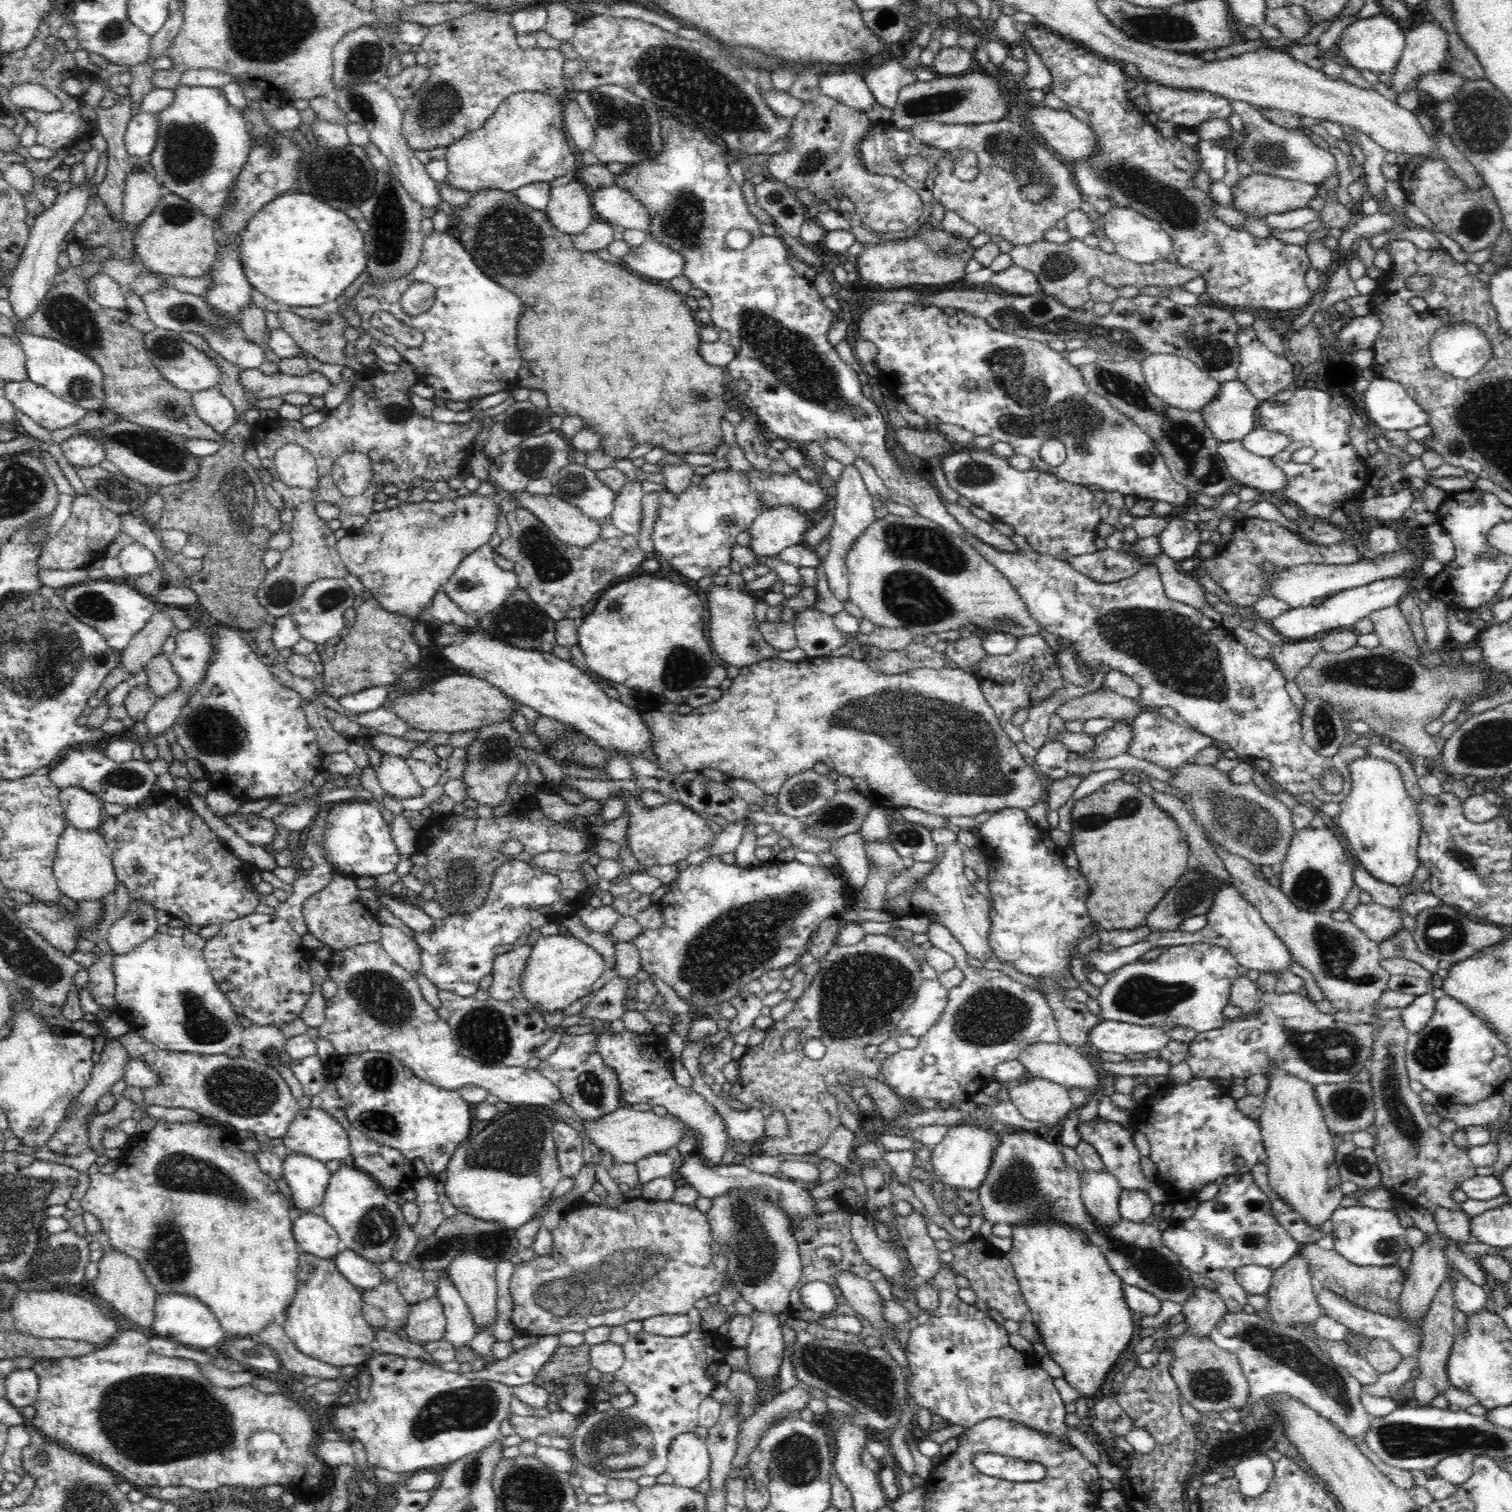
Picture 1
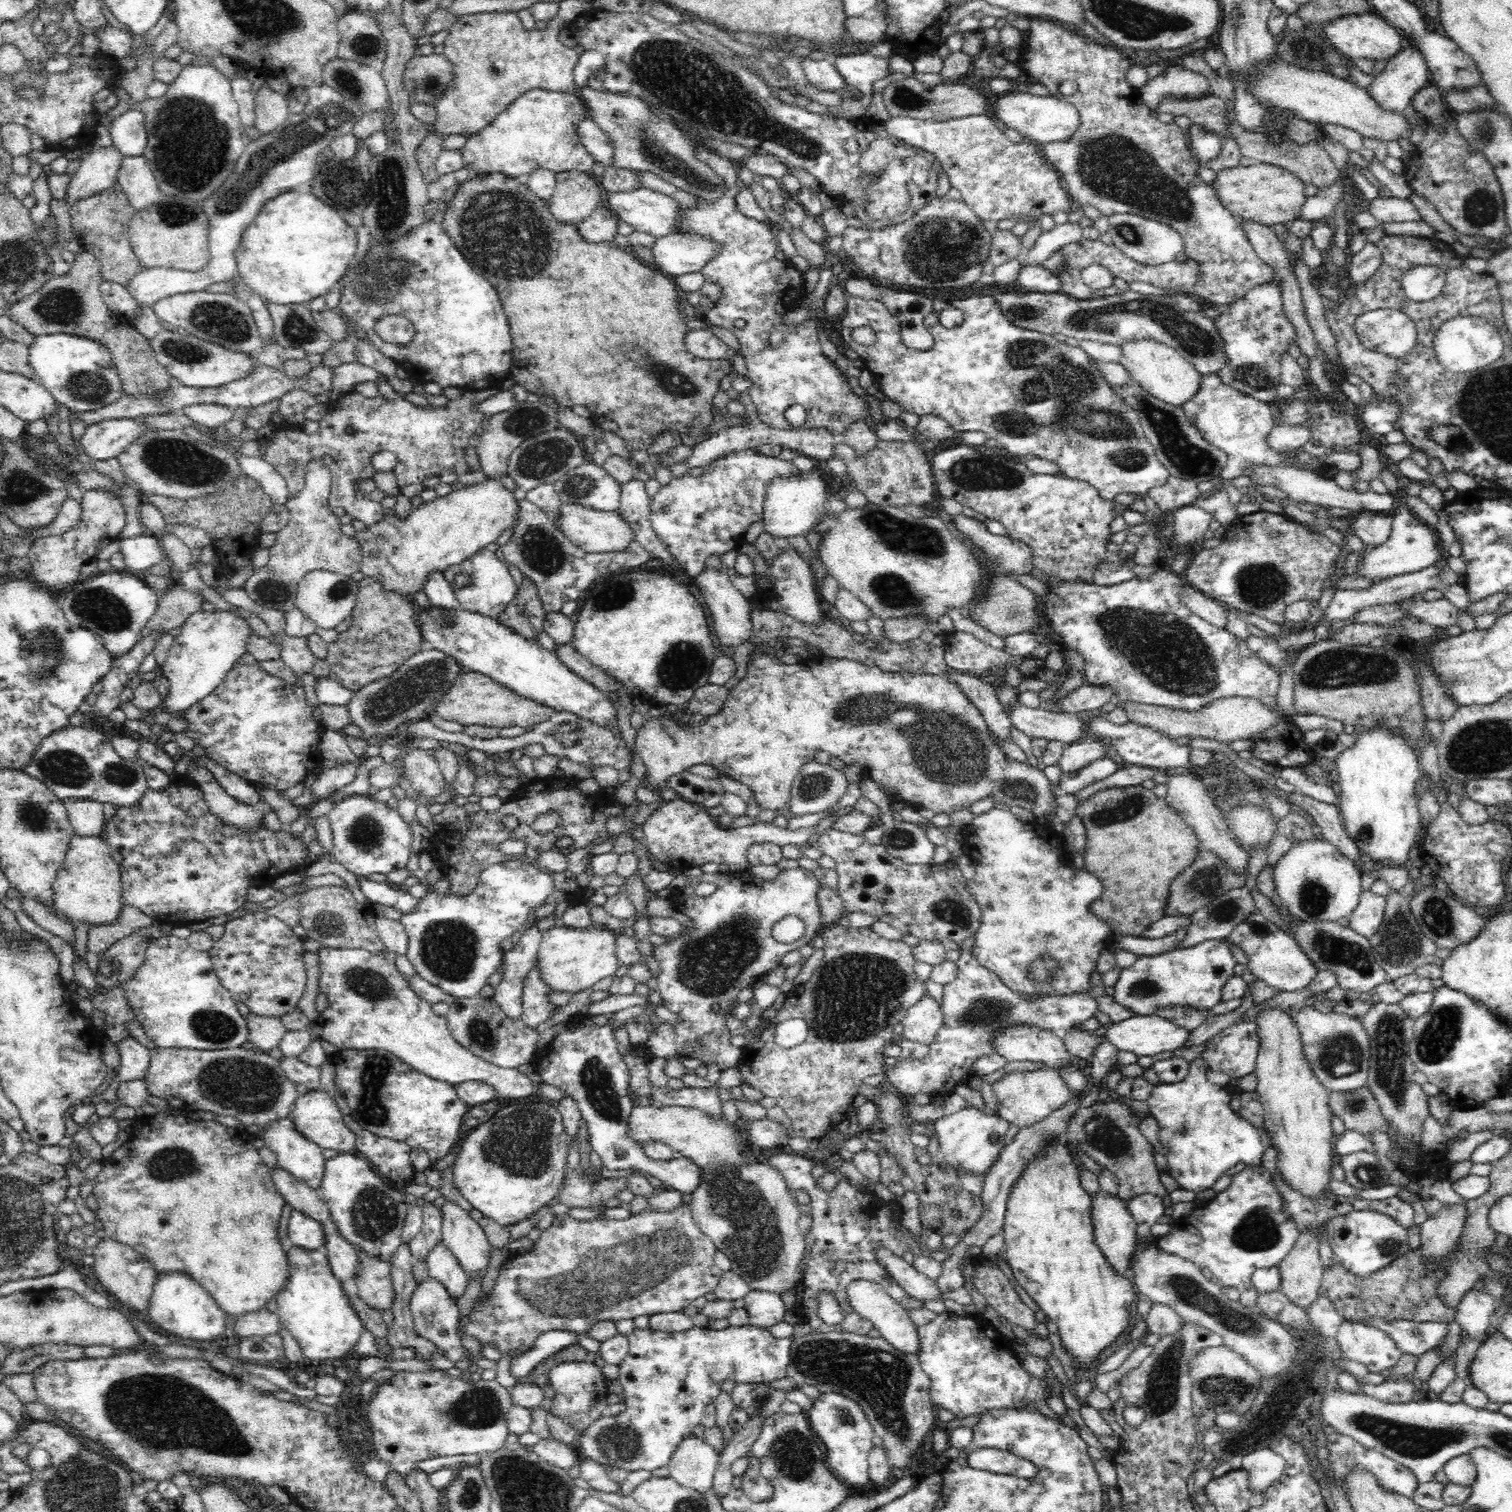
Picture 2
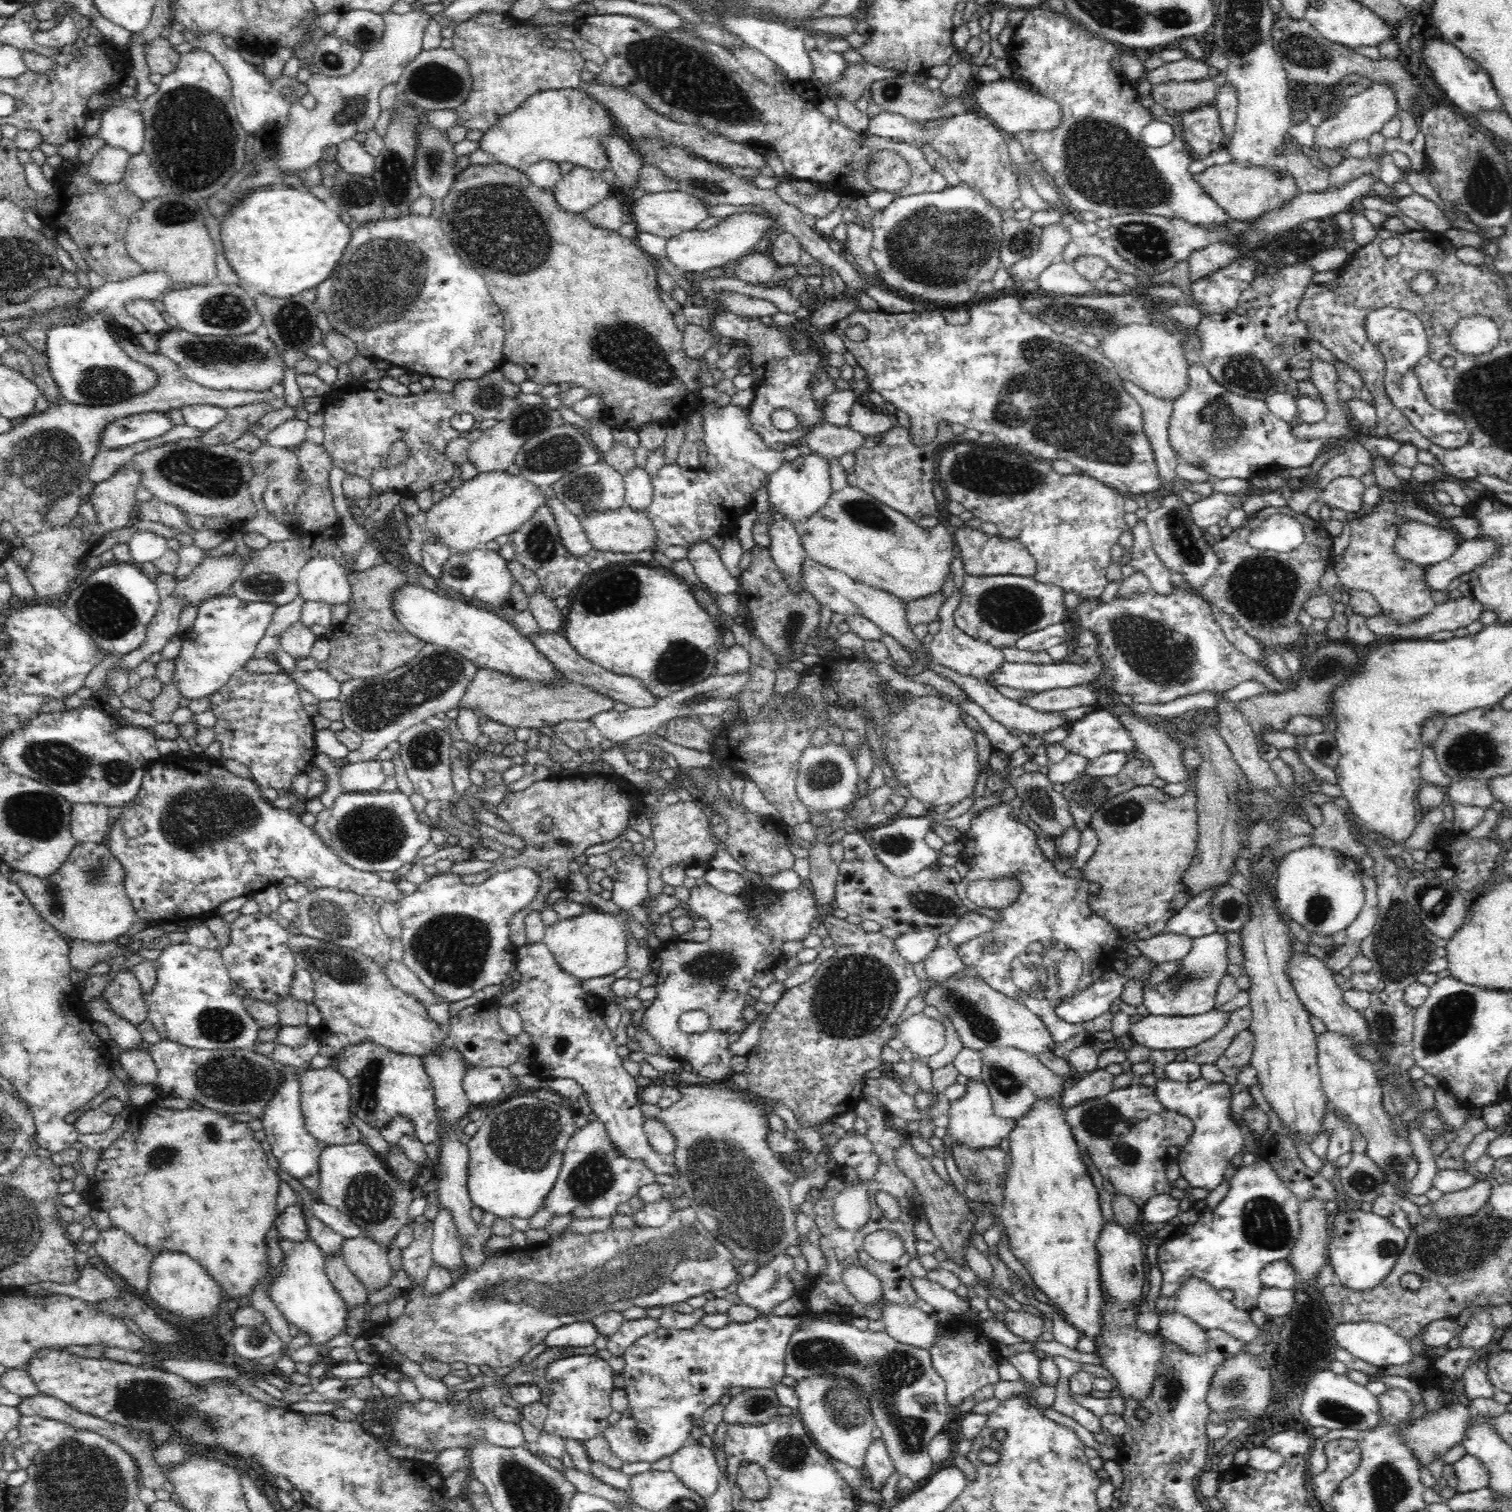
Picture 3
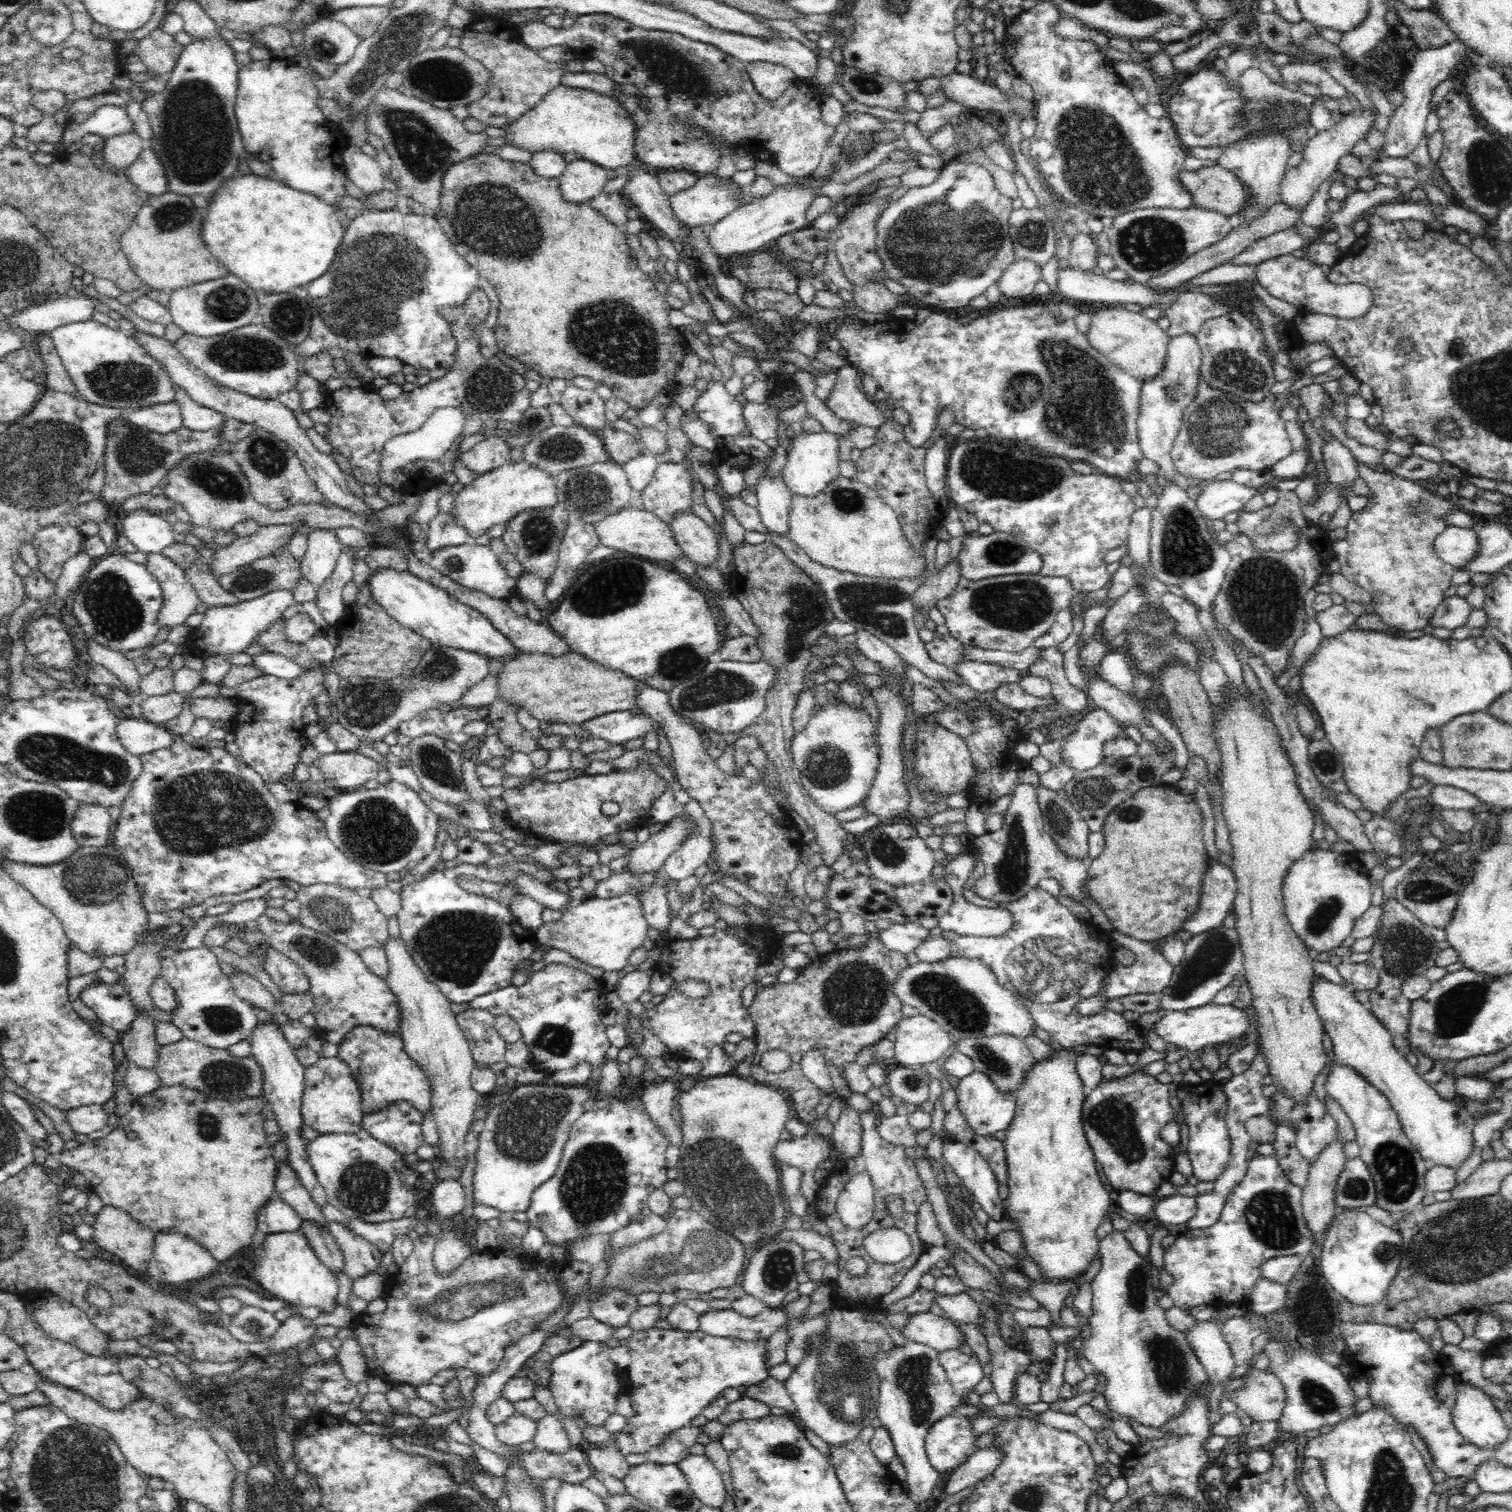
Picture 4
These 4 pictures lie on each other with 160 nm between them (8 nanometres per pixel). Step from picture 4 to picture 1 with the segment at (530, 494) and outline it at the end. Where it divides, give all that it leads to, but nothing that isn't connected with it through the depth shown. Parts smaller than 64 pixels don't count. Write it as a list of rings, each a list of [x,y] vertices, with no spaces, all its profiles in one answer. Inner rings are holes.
[[[461,492],[457,498],[453,500],[447,500],[441,498],[437,502],[428,501],[425,499],[419,503],[404,503],[395,508],[385,509],[383,512],[375,512],[369,518],[368,521],[361,528],[351,529],[344,538],[340,538],[336,542],[337,556],[340,557],[340,564],[344,568],[348,569],[348,574],[357,576],[364,585],[364,591],[376,599],[380,608],[386,609],[389,613],[396,613],[396,616],[406,616],[410,619],[419,620],[419,614],[422,610],[428,610],[430,608],[432,599],[440,587],[454,574],[454,571],[458,568],[458,565],[468,554],[472,554],[472,551],[484,544],[488,544],[488,541],[492,538],[492,535],[497,531],[498,514],[501,513],[500,499],[498,494],[492,497],[482,496],[480,494],[471,492]]]

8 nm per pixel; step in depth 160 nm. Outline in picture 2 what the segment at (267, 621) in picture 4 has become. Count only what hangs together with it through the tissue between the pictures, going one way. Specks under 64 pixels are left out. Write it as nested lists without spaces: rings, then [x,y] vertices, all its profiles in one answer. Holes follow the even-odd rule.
[[[198,610],[191,614],[181,626],[181,631],[174,636],[172,646],[167,651],[168,659],[160,668],[170,681],[170,692],[162,698],[161,705],[165,714],[186,711],[200,699],[206,698],[236,665],[242,654],[246,654],[248,638],[252,628],[236,612],[228,610]]]

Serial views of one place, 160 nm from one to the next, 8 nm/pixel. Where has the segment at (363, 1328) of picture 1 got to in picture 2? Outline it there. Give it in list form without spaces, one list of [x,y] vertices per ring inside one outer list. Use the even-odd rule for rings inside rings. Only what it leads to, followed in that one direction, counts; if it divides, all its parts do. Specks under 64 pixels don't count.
[[[292,1247],[288,1251],[289,1281],[277,1300],[279,1321],[298,1341],[306,1359],[344,1359],[366,1330],[354,1307],[347,1301],[342,1282],[332,1272],[324,1250]]]

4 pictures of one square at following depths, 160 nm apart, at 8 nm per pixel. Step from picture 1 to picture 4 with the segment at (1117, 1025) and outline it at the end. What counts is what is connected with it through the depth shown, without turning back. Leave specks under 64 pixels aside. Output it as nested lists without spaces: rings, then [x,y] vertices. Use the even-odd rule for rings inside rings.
[[[1210,1003],[1200,1009],[1184,1010],[1182,1012],[1166,1012],[1158,1024],[1154,1025],[1154,1030],[1158,1036],[1162,1036],[1166,1042],[1172,1042],[1188,1048],[1189,1051],[1200,1050],[1208,1044],[1225,1043],[1231,1038],[1252,1037],[1252,1030],[1255,1028],[1255,1016],[1249,1010],[1241,1010],[1233,1004],[1220,1006]]]

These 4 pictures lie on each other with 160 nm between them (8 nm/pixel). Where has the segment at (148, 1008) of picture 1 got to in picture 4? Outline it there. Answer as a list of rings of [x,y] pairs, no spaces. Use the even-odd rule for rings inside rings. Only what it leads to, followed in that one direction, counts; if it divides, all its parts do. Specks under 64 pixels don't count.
[[[203,946],[202,948],[176,951],[172,956],[162,959],[161,974],[176,992],[179,1006],[176,1011],[168,1014],[172,1014],[171,1023],[182,1031],[184,1037],[217,1049],[227,1049],[231,1044],[250,1039],[255,1026],[258,1025],[258,1017],[256,1017],[251,1005],[236,995],[231,980],[222,973],[218,959],[211,949]]]

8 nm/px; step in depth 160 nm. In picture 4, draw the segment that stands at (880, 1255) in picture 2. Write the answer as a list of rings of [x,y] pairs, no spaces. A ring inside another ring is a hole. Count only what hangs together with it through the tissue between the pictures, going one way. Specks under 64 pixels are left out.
[[[966,1292],[952,1294],[952,1296],[936,1294],[933,1302],[936,1305],[936,1310],[953,1322],[978,1324],[983,1321],[981,1305],[978,1305]]]

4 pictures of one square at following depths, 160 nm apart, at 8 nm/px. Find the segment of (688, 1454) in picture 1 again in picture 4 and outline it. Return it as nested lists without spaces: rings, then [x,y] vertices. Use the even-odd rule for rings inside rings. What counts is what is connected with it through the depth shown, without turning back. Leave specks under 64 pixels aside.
[[[690,1453],[678,1462],[690,1489],[703,1506],[722,1508],[726,1502],[726,1488],[722,1481],[722,1472],[706,1455]]]

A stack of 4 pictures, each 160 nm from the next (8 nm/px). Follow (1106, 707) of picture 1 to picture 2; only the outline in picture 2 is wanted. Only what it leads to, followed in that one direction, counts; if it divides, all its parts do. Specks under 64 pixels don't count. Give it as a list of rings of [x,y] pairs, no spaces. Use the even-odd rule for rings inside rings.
[[[1239,696],[1219,698],[1195,713],[1169,709],[1168,707],[1140,704],[1139,702],[1119,702],[1118,700],[1116,707],[1122,707],[1126,711],[1130,722],[1148,726],[1176,740],[1210,738],[1210,740],[1227,743],[1242,738],[1250,739],[1250,736],[1268,730],[1269,727],[1272,727],[1274,720],[1277,719],[1277,714],[1272,713],[1272,709],[1265,708],[1256,698]]]

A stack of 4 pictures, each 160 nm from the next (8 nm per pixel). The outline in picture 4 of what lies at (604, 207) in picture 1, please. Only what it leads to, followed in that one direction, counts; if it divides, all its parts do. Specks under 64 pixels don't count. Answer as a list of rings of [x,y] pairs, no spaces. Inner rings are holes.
[[[716,173],[700,175],[699,180],[692,188],[682,190],[678,194],[671,196],[669,199],[670,212],[672,212],[674,220],[677,221],[677,224],[680,224],[682,229],[694,226],[705,228],[744,205],[740,192],[742,192],[741,185],[734,179],[731,182],[728,178],[718,177]]]

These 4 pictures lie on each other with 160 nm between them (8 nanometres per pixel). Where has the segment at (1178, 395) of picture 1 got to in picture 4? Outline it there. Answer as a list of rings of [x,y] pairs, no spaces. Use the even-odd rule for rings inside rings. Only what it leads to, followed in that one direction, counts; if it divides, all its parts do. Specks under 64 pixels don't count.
[[[1098,307],[1091,314],[1088,331],[1085,333],[1088,344],[1101,352],[1112,364],[1124,369],[1128,375],[1138,379],[1141,384],[1156,378],[1167,360],[1167,348],[1172,338],[1166,331],[1140,313],[1126,307]]]

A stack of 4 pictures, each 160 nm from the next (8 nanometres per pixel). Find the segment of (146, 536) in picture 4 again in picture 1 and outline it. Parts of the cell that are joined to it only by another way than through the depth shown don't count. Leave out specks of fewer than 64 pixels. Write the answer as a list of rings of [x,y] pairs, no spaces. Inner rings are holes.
[[[133,541],[124,545],[117,559],[120,561],[125,576],[134,578],[151,573],[159,566],[159,558],[146,548],[146,545]]]

